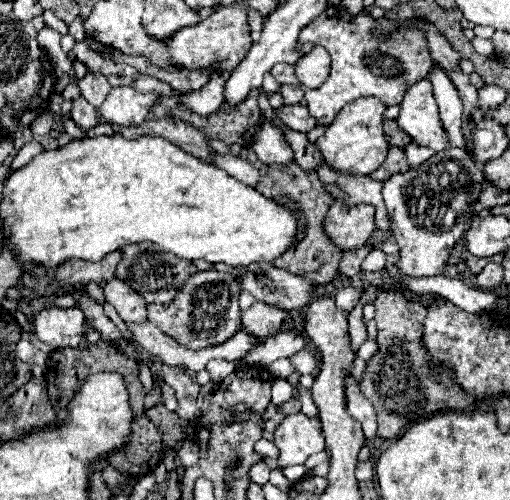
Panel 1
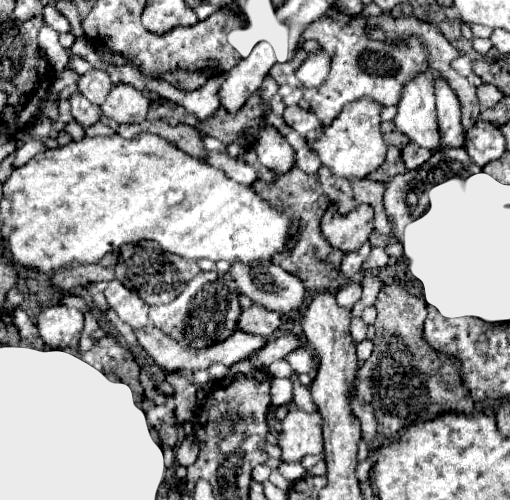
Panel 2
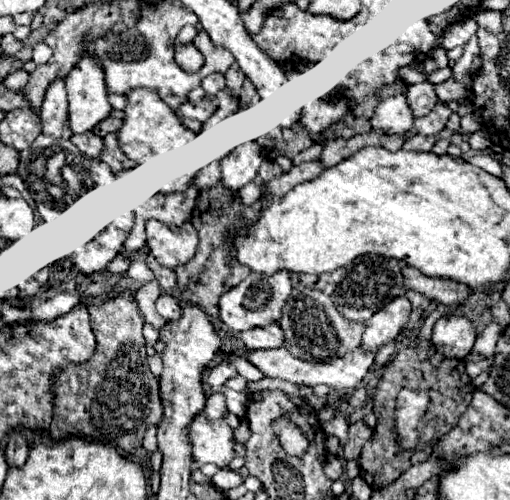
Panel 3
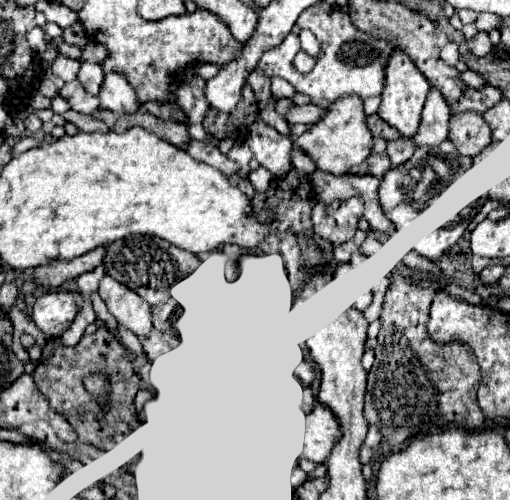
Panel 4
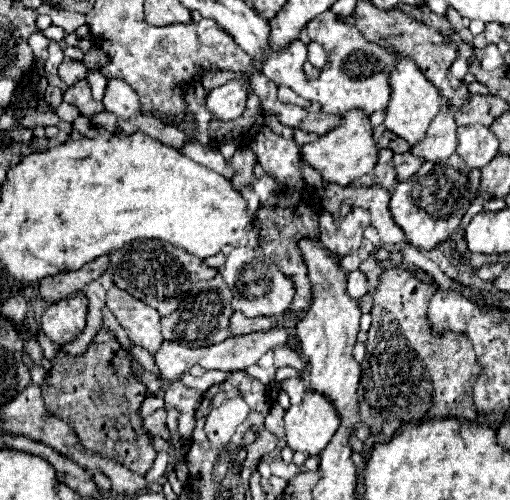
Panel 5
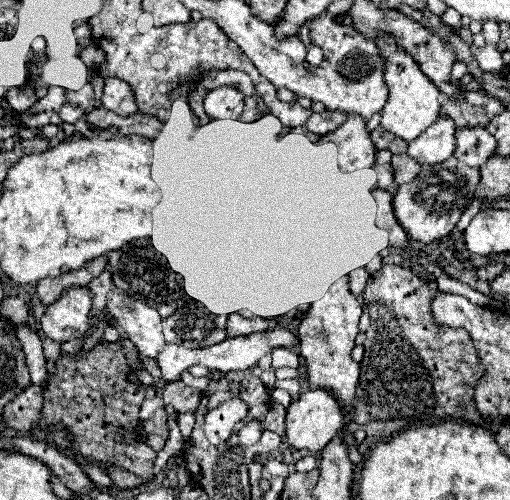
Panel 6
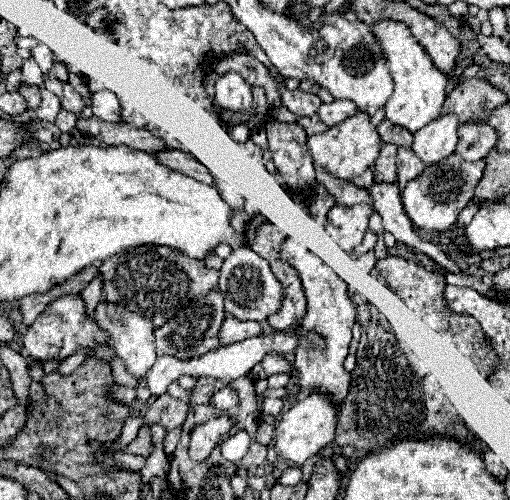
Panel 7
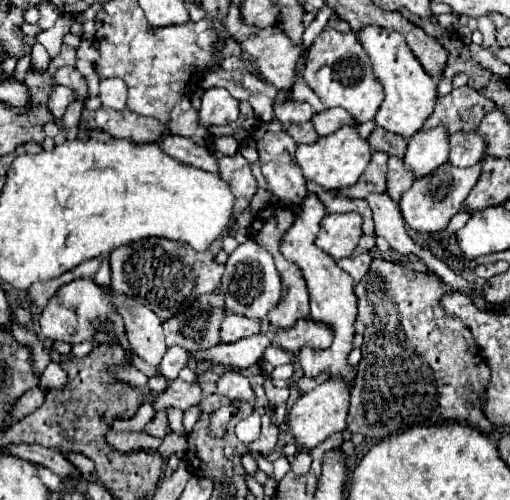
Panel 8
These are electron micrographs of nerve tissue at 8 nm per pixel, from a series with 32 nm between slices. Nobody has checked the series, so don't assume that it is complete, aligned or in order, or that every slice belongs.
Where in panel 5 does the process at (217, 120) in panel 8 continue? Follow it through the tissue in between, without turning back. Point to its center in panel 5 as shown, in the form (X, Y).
(228, 102)

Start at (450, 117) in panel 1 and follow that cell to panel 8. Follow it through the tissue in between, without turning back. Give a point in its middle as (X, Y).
(427, 151)

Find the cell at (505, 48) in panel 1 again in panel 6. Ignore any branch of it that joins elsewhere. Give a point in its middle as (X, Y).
(491, 29)

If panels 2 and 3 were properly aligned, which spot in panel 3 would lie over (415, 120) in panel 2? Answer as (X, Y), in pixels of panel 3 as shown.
(86, 107)

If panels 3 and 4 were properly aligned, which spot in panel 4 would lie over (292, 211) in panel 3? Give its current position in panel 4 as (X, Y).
(221, 193)

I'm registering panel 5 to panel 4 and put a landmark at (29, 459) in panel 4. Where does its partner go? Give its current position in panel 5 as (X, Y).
(34, 465)

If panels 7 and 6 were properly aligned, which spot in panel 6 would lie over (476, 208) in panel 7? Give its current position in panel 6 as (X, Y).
(472, 213)

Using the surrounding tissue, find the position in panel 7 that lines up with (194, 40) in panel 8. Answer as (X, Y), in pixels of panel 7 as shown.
(209, 23)

